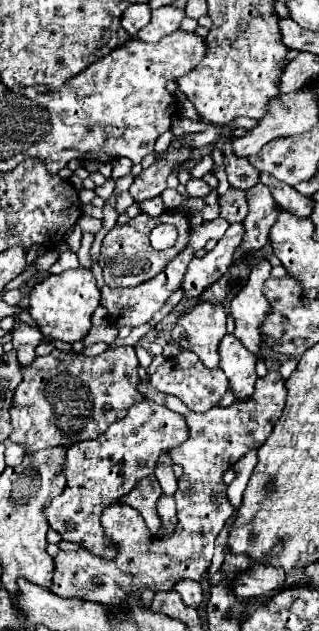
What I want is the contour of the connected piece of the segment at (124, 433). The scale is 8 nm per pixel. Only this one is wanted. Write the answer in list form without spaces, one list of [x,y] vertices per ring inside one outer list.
[[[147,399],[131,405],[127,415],[115,421],[103,435],[93,441],[73,443],[69,447],[65,461],[65,491],[51,499],[43,509],[49,527],[65,541],[77,543],[97,557],[113,559],[117,555],[117,547],[101,527],[101,511],[127,495],[137,481],[153,475],[161,451],[171,451],[185,439],[187,423],[183,423],[181,415],[175,415],[167,407]]]

